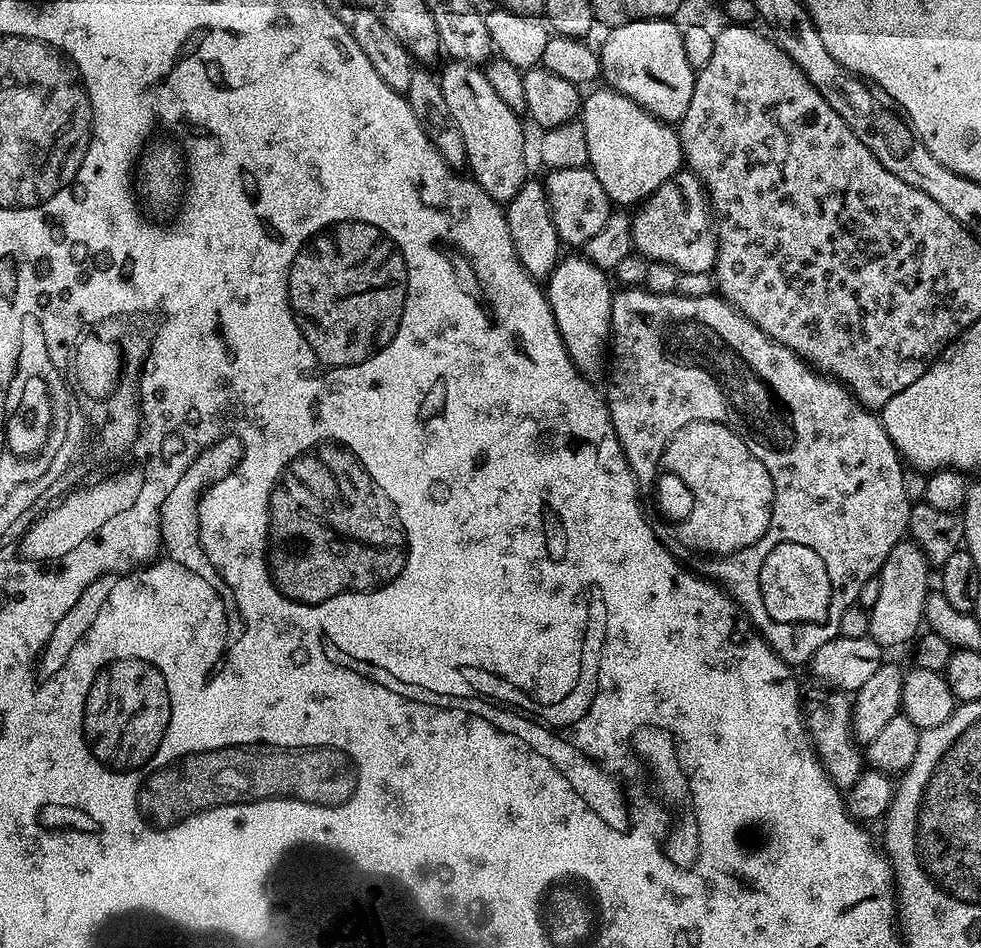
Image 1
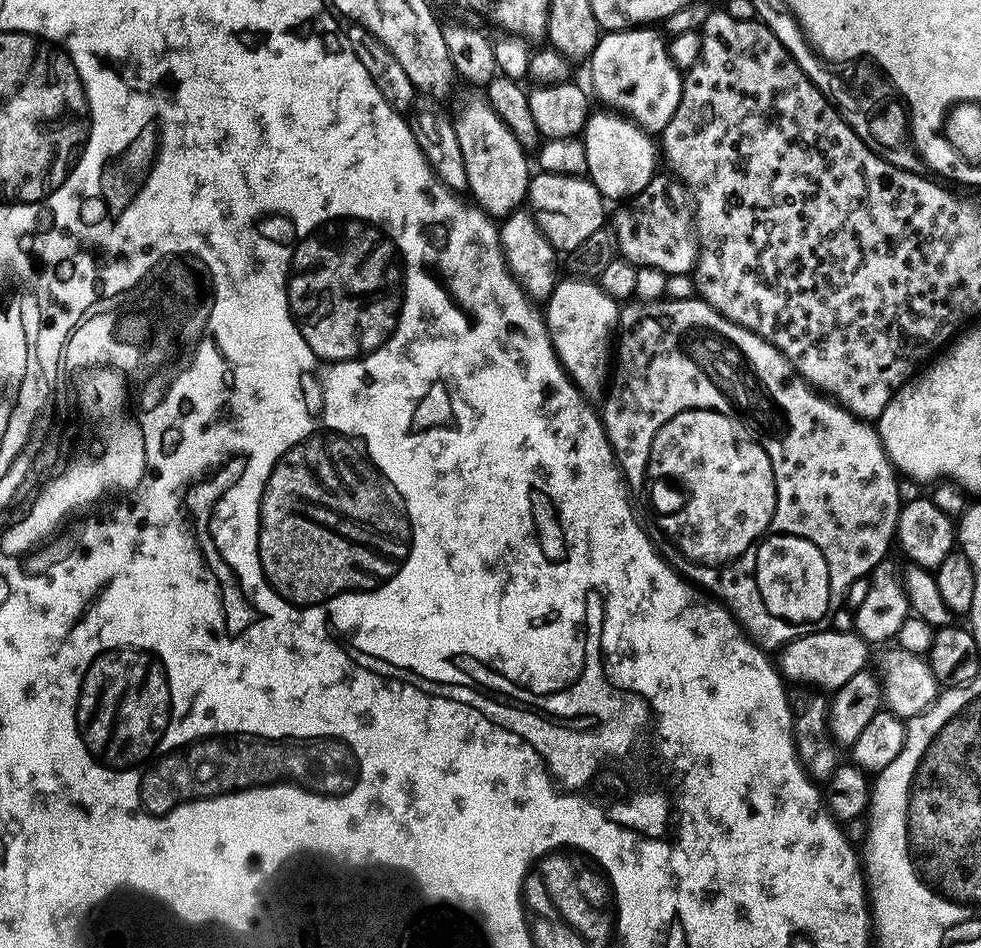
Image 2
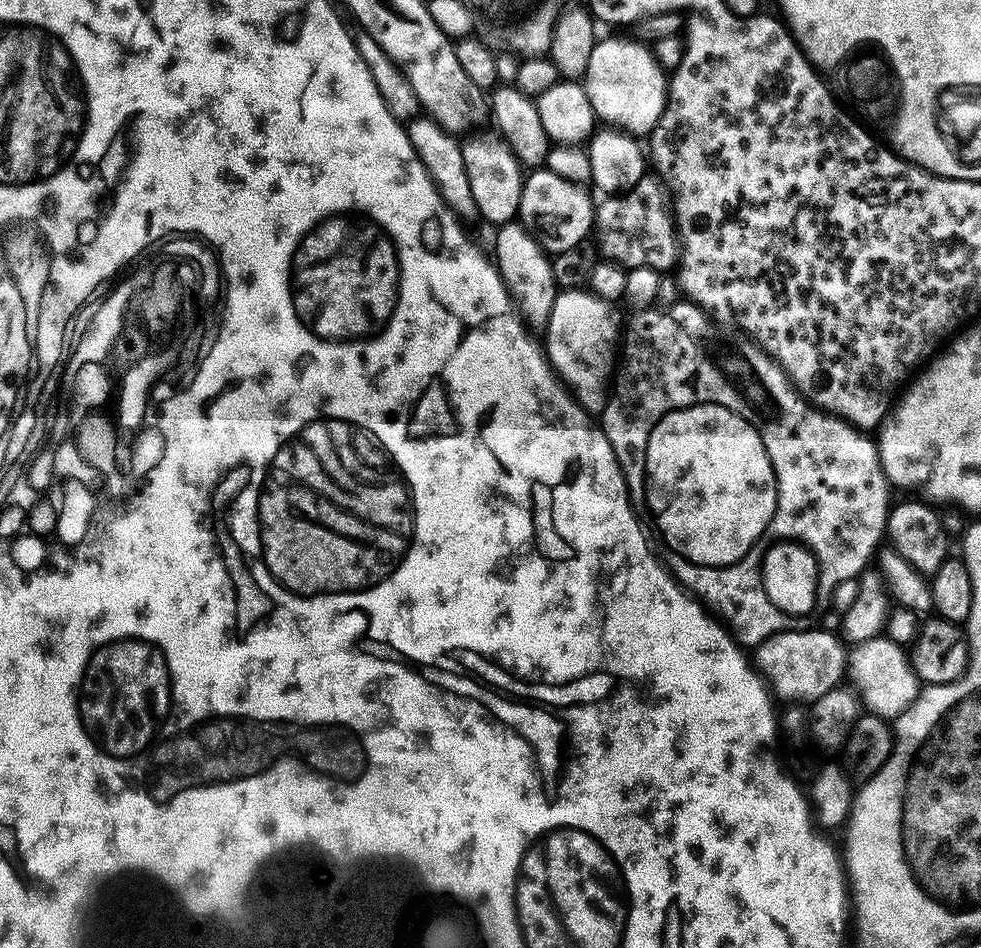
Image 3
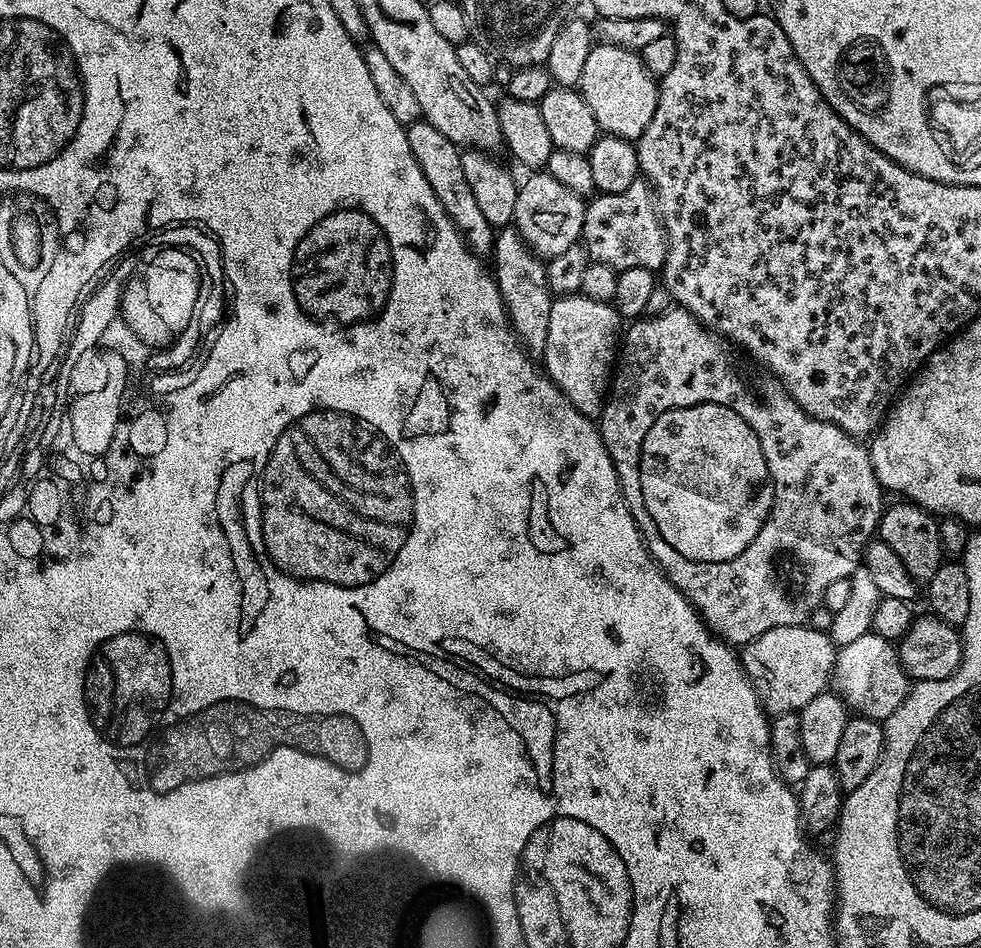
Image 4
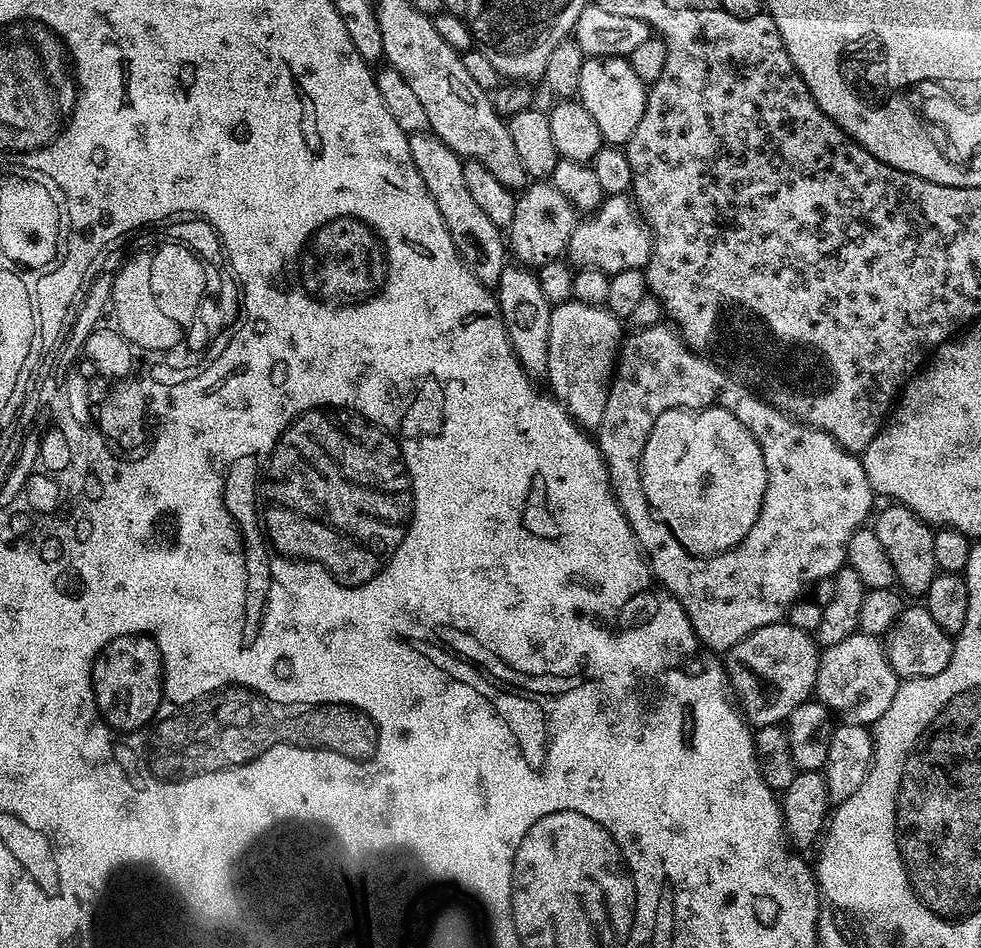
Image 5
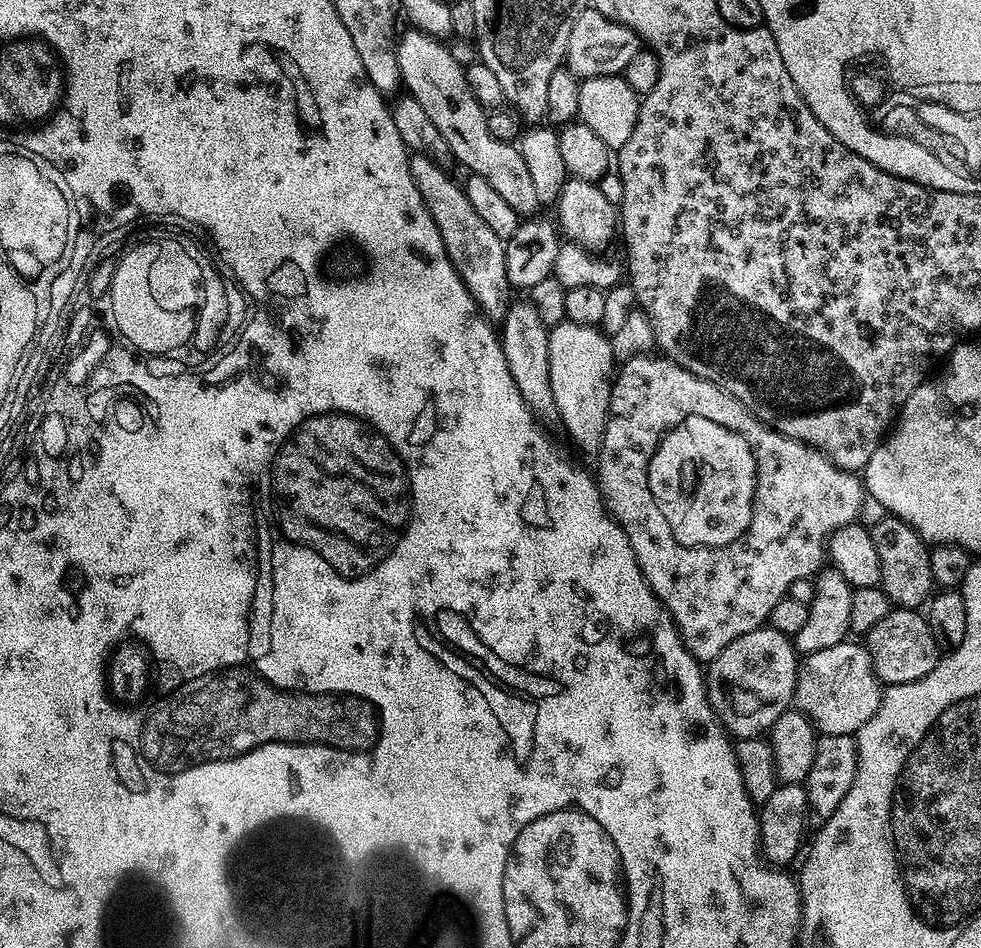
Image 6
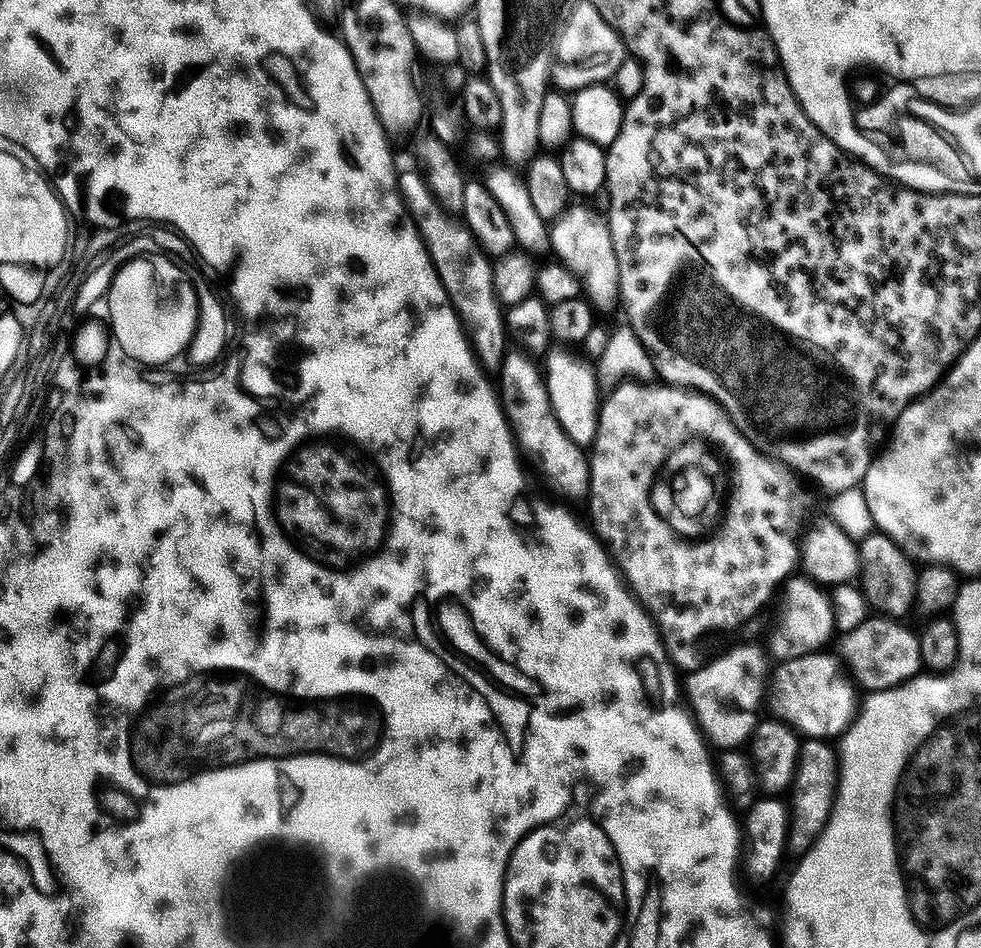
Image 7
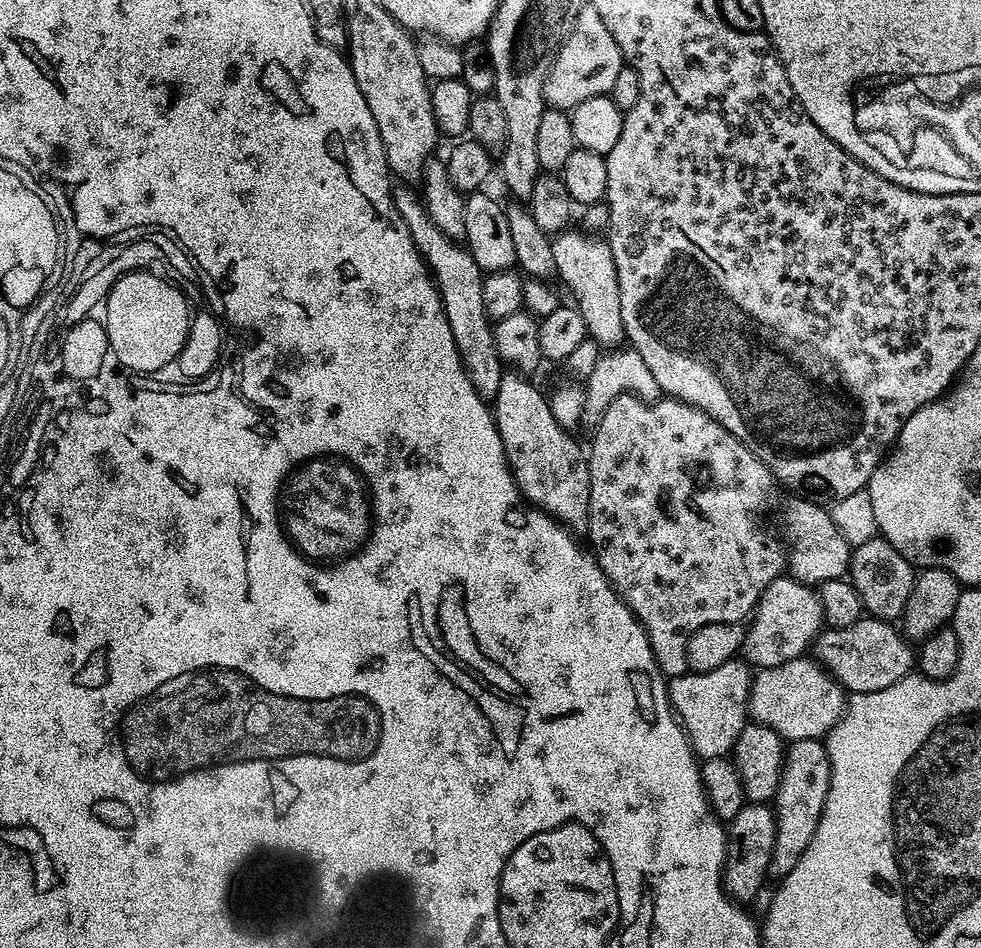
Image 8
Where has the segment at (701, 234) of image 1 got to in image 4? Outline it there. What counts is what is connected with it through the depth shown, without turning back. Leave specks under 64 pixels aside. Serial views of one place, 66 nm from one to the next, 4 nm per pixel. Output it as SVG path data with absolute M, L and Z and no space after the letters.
M637 178L630 182L630 186L621 193L596 194L592 201L589 199L584 210L582 245L588 252L589 261L615 268L617 273L630 270L631 267L663 269L664 259L668 253L668 238L660 219L652 185L643 178Z

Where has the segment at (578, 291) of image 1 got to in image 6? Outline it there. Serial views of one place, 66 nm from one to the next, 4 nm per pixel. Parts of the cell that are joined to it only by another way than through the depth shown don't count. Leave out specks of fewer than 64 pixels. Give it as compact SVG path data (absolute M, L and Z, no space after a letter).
M563 322L549 331L550 386L554 394L555 415L560 415L568 436L584 452L599 453L604 437L604 427L608 421L608 397L610 395L610 376L608 370L614 361L614 344L599 327L584 322Z

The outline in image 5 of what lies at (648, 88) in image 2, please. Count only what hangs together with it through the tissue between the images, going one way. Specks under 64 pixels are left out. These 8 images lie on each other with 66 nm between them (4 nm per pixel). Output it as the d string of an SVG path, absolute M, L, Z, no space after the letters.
M606 56L585 59L582 74L580 75L578 99L590 114L590 118L594 118L594 122L598 122L598 130L604 135L605 141L609 145L627 145L629 138L632 137L638 126L638 122L642 122L642 114L646 110L648 93L649 89L642 82L642 78L638 78L638 74L634 74L634 66L630 66L627 58L623 56Z

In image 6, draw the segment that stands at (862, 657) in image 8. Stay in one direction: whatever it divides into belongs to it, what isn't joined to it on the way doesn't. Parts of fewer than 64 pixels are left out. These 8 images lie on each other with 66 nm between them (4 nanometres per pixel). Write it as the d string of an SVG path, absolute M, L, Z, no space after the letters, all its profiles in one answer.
M897 607L889 612L882 622L878 622L878 626L874 626L866 633L866 640L872 670L881 685L914 682L936 669L939 659L936 650L938 640L931 624L919 611Z

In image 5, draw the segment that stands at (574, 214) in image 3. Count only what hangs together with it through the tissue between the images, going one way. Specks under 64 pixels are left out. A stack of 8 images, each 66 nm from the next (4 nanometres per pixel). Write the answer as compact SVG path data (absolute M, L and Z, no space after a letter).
M532 182L516 196L516 209L510 226L506 229L510 252L524 266L541 266L559 260L565 255L570 235L568 219L574 213L574 205L567 196L550 182Z

